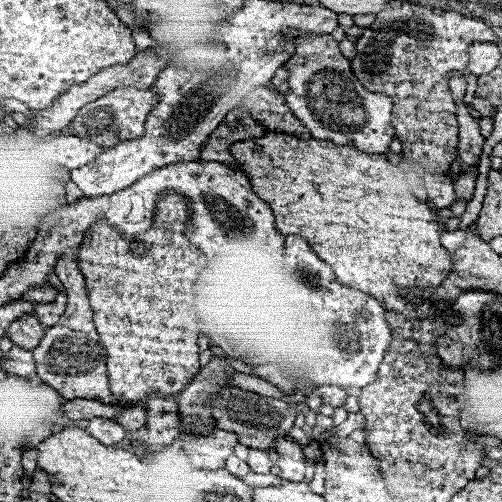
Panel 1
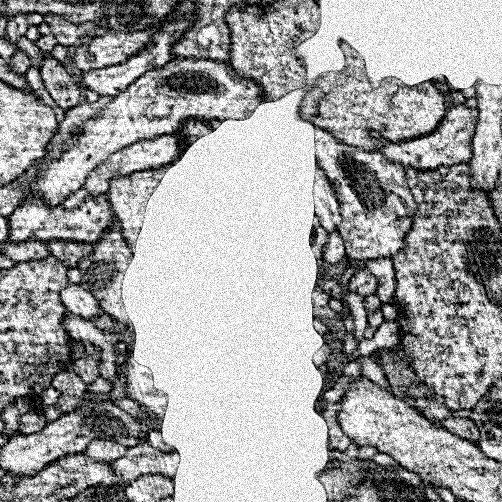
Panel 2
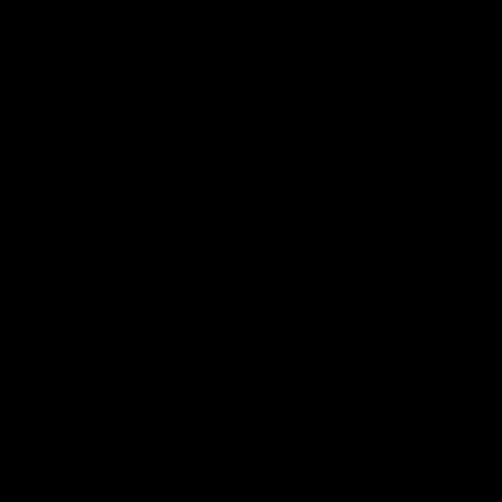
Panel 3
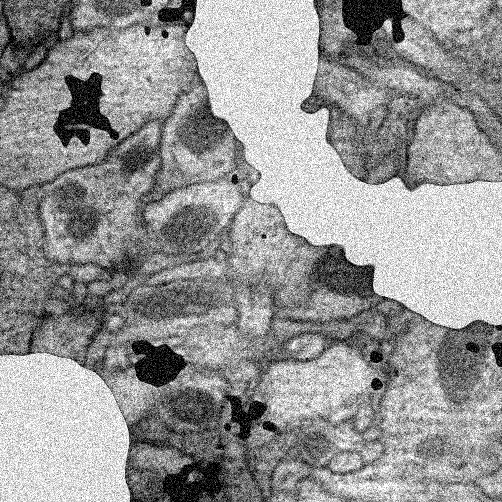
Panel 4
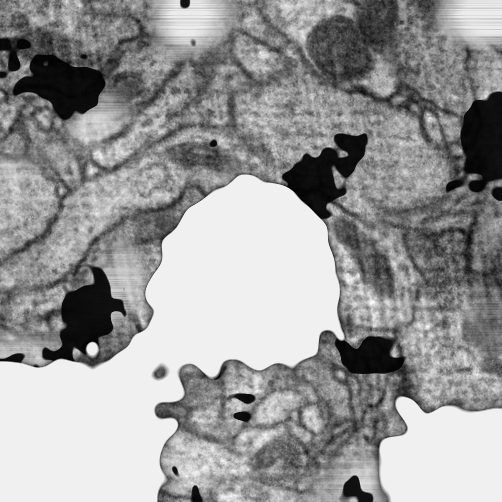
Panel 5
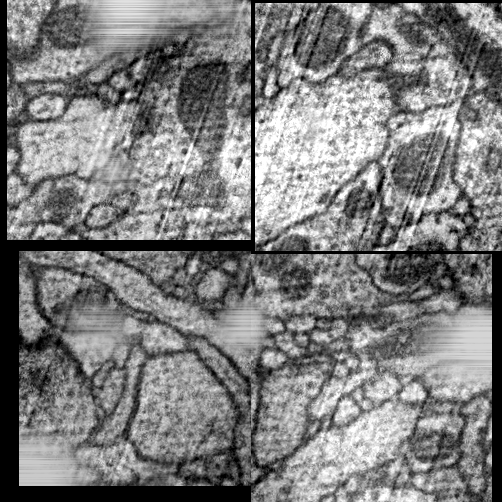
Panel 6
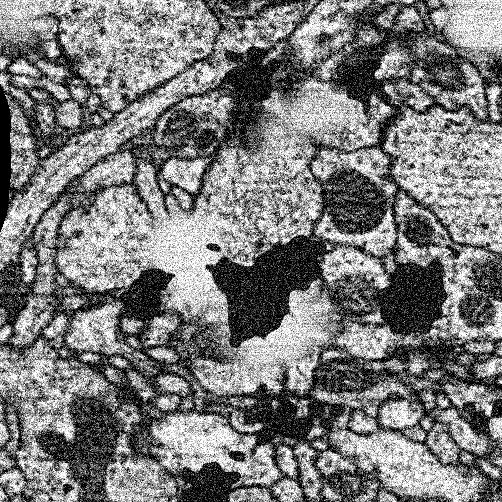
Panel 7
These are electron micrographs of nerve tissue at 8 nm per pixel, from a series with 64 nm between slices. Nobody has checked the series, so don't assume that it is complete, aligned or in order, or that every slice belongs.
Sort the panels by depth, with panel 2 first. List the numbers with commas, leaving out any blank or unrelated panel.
2, 5, 1, 4, 6, 7

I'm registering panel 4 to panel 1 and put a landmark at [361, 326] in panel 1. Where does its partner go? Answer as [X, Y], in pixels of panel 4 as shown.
[72, 202]

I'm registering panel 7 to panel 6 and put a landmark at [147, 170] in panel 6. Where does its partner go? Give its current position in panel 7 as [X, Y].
[156, 492]

